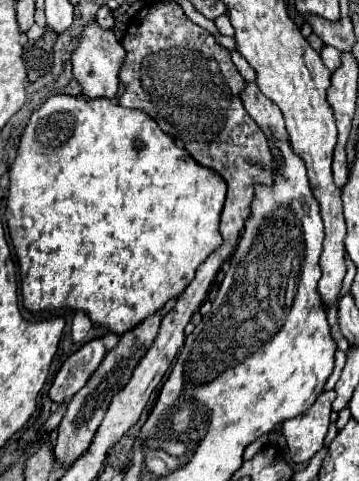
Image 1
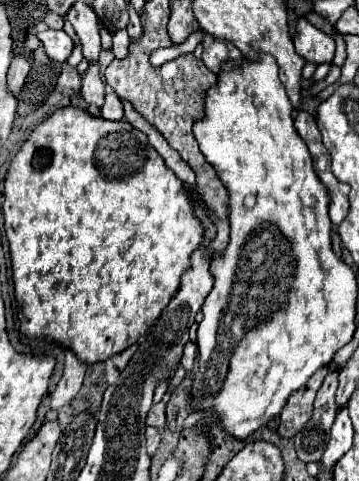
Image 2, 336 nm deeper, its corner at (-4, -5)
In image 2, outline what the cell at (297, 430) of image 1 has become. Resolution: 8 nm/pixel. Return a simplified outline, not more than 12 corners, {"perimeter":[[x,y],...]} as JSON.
{"perimeter":[[319,368],[289,396],[277,432],[293,438],[311,418],[313,398],[327,376]]}

